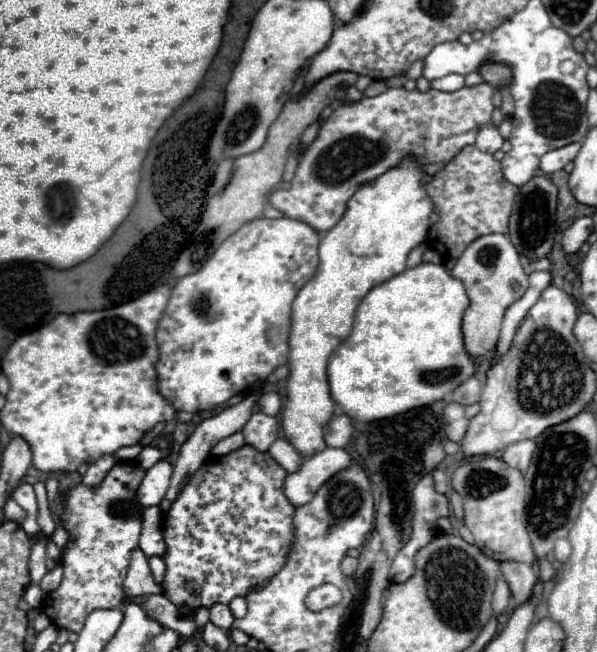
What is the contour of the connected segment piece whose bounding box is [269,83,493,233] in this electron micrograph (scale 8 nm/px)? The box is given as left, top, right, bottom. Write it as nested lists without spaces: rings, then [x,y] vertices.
[[[481,83],[453,93],[387,89],[377,97],[341,105],[325,119],[317,139],[309,147],[301,147],[291,187],[271,193],[269,203],[287,217],[325,233],[343,217],[347,201],[361,185],[395,167],[405,155],[417,155],[423,165],[449,163],[465,145],[475,143],[475,133],[491,121],[491,99],[493,87]]]

